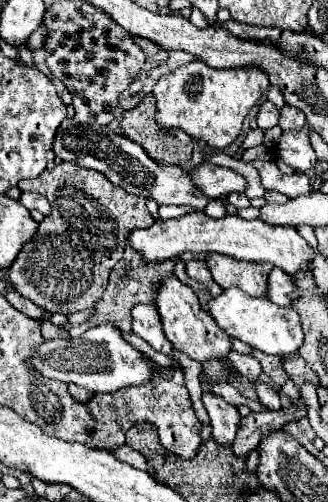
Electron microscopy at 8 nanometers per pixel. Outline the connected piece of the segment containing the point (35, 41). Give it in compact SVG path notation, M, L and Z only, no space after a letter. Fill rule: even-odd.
M41 27L41 29L37 29L31 37L29 37L29 41L27 41L27 49L29 51L35 51L35 49L41 49L43 47L43 41L45 41L45 35L47 35L47 31L45 31L45 27Z

